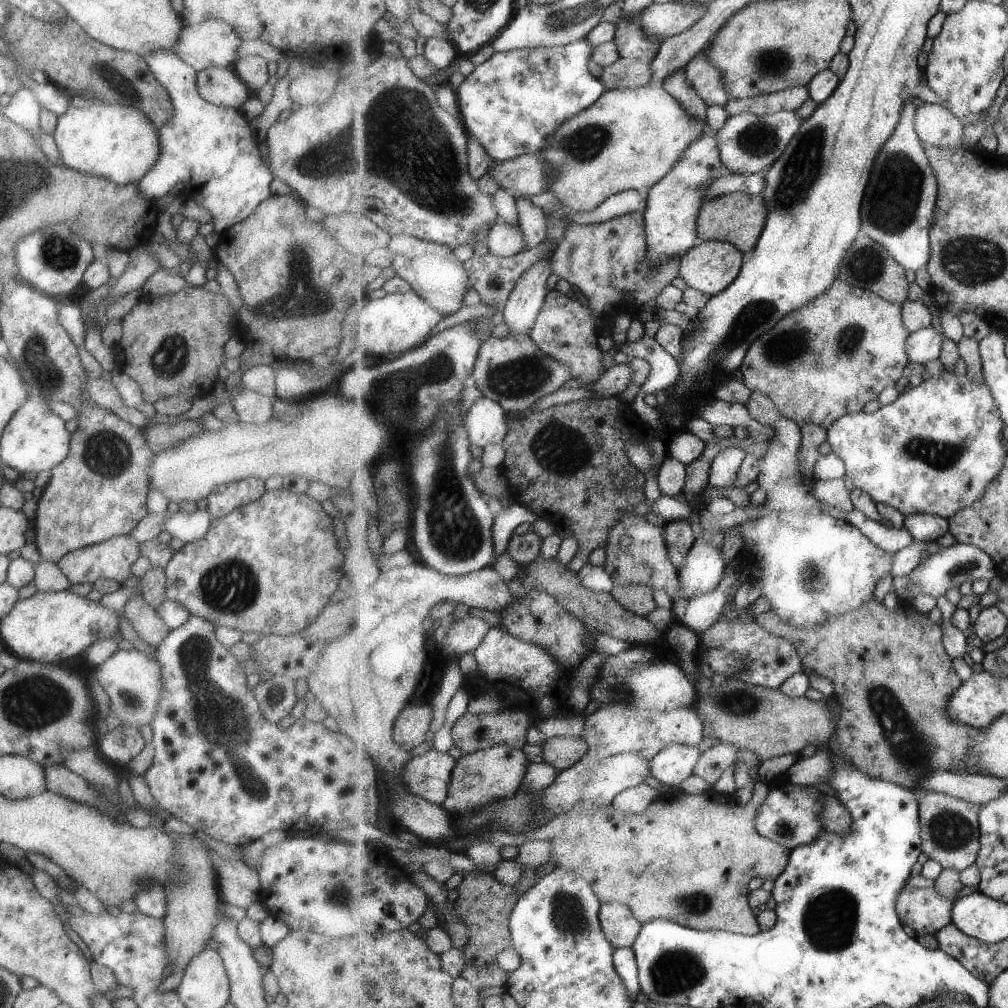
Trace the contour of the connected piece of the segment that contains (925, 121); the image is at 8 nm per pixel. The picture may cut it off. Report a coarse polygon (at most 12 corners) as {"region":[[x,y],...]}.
{"region":[[939,103],[918,107],[926,146],[963,146],[964,124]]}

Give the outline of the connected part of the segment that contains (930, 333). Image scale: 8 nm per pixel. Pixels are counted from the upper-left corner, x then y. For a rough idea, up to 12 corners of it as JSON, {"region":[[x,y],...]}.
{"region":[[933,327],[911,333],[906,349],[922,365],[939,359],[945,337]]}

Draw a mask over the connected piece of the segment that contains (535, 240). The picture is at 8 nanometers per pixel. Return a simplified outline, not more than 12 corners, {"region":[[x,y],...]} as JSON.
{"region":[[515,199],[526,248],[548,238],[545,209]]}

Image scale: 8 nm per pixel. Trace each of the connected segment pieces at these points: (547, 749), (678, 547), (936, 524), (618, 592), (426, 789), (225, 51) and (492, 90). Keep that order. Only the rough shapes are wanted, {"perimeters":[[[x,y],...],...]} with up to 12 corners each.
{"perimeters":[[[579,736],[550,737],[543,762],[558,774],[572,769],[589,754]],[[690,521],[664,525],[671,560],[679,566],[690,553],[695,529]],[[927,513],[906,517],[904,526],[915,541],[936,541],[950,522]],[[616,585],[611,593],[627,610],[644,617],[657,608],[645,585]],[[431,749],[407,763],[412,795],[442,805],[457,761]],[[224,20],[185,24],[175,54],[195,72],[231,68],[241,39]],[[594,47],[496,52],[458,88],[495,161],[550,146],[606,86]]]}

